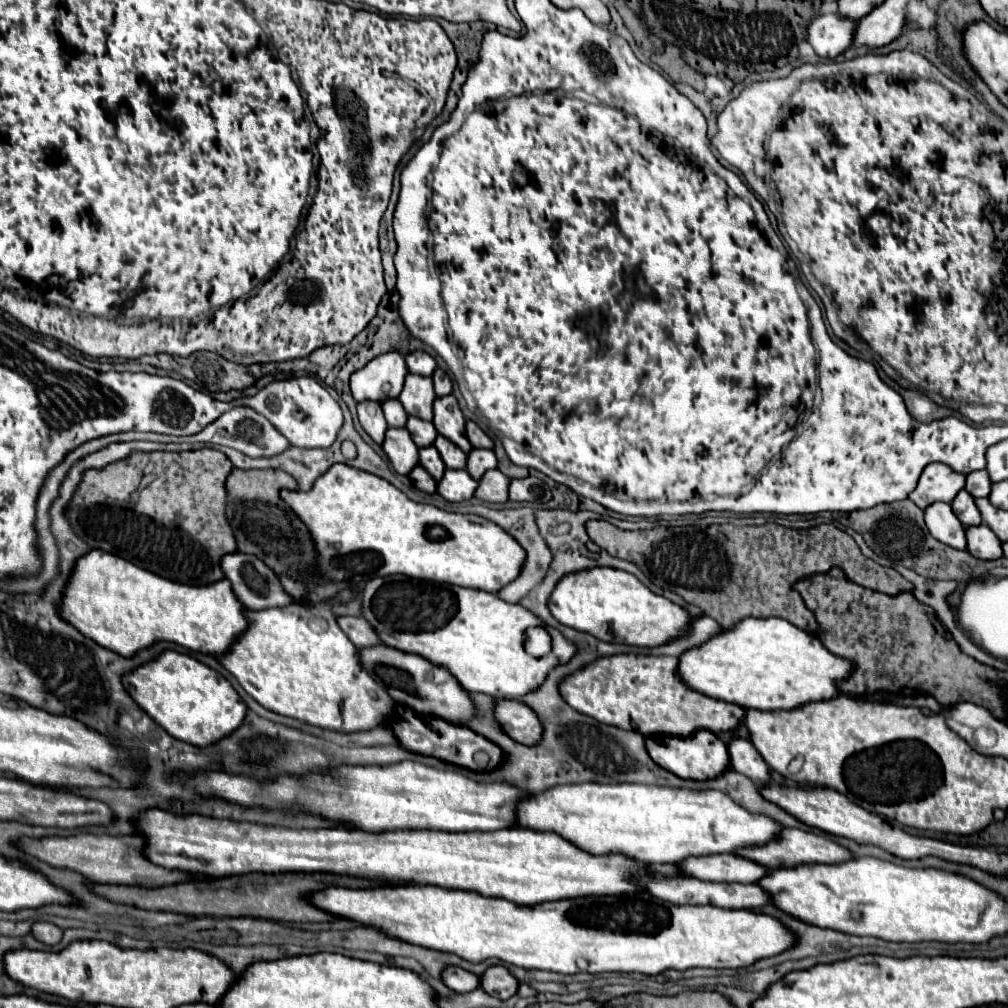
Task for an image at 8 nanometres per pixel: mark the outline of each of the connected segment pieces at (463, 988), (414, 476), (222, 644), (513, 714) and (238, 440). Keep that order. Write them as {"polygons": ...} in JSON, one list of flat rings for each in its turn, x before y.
{"polygons":[[[457,966,445,968,445,972,441,972,441,980,453,992,471,992,479,986,479,976,477,974,467,972,463,968,457,968]],[[415,466,415,468,409,472,409,478,411,478,411,482,415,484,415,488,419,488,419,490,423,490,423,492,429,492,429,494,435,492,437,482,425,472,425,468]],[[89,550,77,560,57,606,61,618,69,620,83,636,121,656,133,656,157,640,219,656,247,628,243,606,235,598,229,580,223,578,207,586,179,584,101,550]],[[497,700,493,706,495,722,501,730,521,742,521,744,537,744,541,738,541,724,537,714,519,700]],[[237,406,225,414,221,414,213,424,205,426,201,432,193,434,187,438,187,442,207,442,207,444,223,444,229,448,235,448,251,458,259,458,259,456,275,456,279,452,283,452,285,448,289,448,289,442,255,410,245,408,245,406]]]}

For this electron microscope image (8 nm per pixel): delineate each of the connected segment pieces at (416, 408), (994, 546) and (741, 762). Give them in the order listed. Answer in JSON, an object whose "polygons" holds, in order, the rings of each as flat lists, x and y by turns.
{"polygons":[[[407,374,405,388,399,394,399,402,403,404,409,416,417,416,421,420,433,420,433,382,427,376]],[[985,524,967,528,967,550,979,560,997,560,1003,556,999,538]],[[733,738,729,742,727,750,729,750,731,766,737,768,737,772,741,772,743,776,749,776,751,780,755,780,759,784,769,782,769,766,765,764,765,760,761,760,761,754,755,752,755,748,749,740]]]}

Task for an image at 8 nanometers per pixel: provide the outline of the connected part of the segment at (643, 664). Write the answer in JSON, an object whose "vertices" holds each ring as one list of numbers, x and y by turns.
{"vertices":[[613,654,575,670,559,682,561,698,577,712,595,718,601,724,623,730,637,730,645,736,689,736,701,728,711,732,733,730,745,716,737,704,709,698,687,688,675,674,677,658,673,656,643,656,643,654]]}

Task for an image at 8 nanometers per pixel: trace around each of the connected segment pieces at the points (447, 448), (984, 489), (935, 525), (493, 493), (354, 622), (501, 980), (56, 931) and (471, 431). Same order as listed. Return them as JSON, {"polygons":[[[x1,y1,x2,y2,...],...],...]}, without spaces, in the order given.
{"polygons":[[[437,436,435,440,435,448,439,450,441,454,441,460,445,462,447,468,465,468,465,462,467,462,467,456,463,454,461,448,457,448,453,442,449,442,447,438,443,436]],[[987,470,969,472,969,474,967,474,967,484,965,484,965,490,967,490,973,498,989,496,989,492,991,492,991,480,989,480]],[[935,502,925,510,925,524,929,526,929,532,939,542,951,546,951,548,965,548,965,526,959,522,959,518,953,514,949,504]],[[489,470,479,480,479,488,475,490,475,496,483,502,507,502,509,482,511,480,503,476,499,470]],[[339,616,339,628,345,632,345,636,357,646,373,646,379,642,375,628,369,626,369,622,363,616]],[[491,966,483,972,479,988,483,992,487,992,489,996,497,996,499,1000,507,1000,517,992,517,980,507,972,507,968]],[[37,922,37,924,33,924,31,932,43,944,59,944,61,936,63,936,63,930,51,922]],[[471,420,467,422,467,438,473,444,473,448,487,448,487,450,493,448,493,440]]]}

